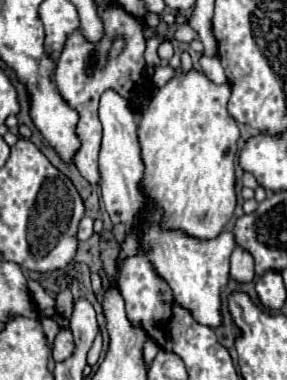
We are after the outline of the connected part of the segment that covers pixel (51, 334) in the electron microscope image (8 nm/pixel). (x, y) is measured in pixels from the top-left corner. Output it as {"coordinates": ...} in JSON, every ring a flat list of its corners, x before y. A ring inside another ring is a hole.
{"coordinates":[[43,317,43,319,41,319,41,325,43,325,43,329,45,329,47,341,51,343,51,341,55,339,55,335,59,333,59,325,57,325,57,321,51,319,51,317]]}

